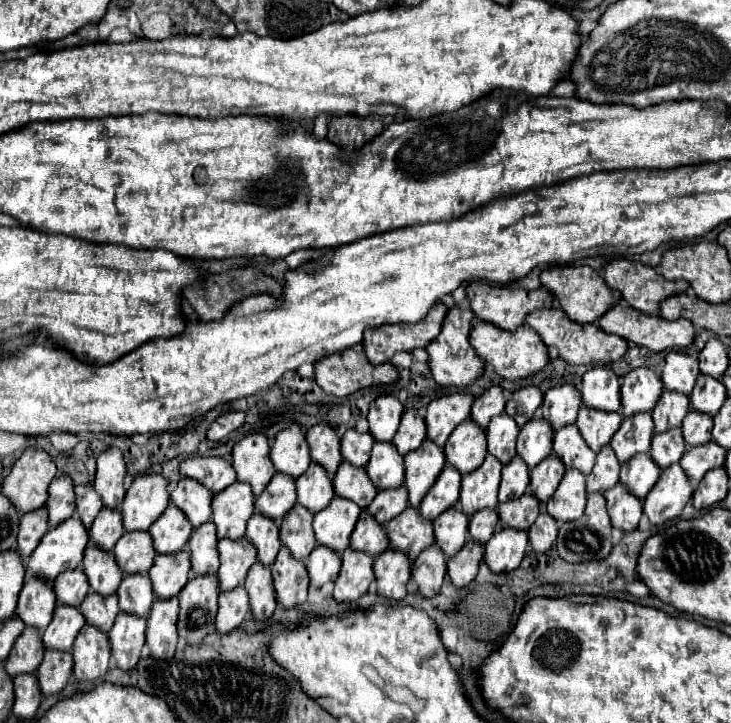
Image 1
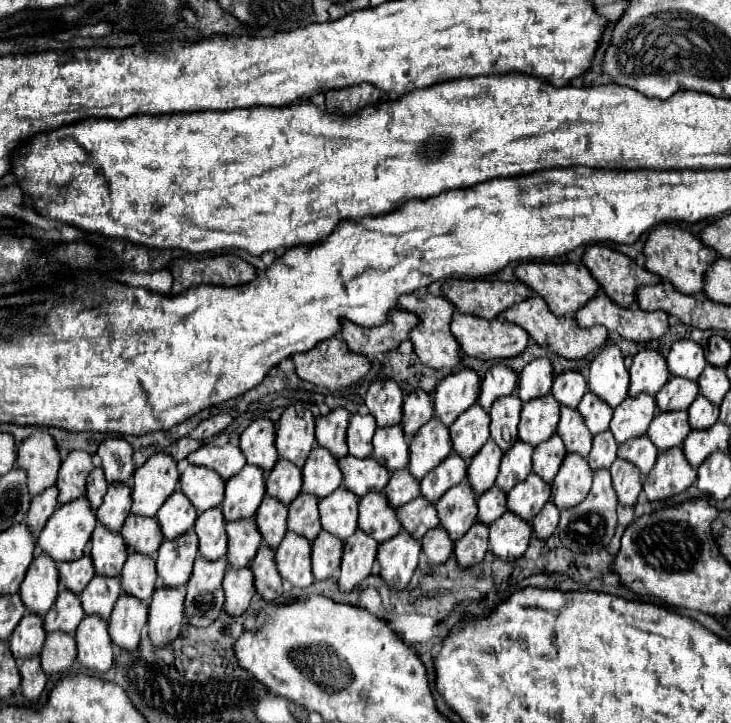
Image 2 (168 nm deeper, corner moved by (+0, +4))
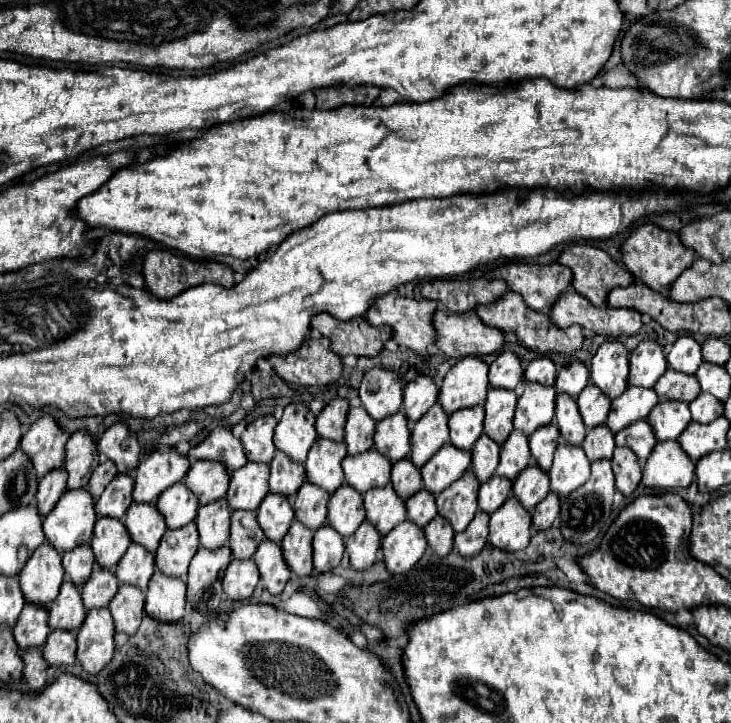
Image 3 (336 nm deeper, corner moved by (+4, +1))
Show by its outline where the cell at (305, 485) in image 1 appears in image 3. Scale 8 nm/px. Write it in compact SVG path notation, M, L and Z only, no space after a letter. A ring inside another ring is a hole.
M318 438L308 452L304 462L308 482L324 488L326 492L334 492L344 482L342 460L346 458L346 444L338 444L334 440Z

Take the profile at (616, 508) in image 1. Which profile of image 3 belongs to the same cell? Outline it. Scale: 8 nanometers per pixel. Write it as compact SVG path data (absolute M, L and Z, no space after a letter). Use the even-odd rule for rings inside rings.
M616 448L612 456L612 468L616 474L616 488L624 494L630 496L642 478L642 468L638 464L638 456L630 452L630 448Z

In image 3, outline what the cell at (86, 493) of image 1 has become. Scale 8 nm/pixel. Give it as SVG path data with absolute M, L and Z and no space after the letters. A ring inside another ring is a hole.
M106 460L106 462L102 462L102 464L98 464L94 468L94 472L90 476L90 482L88 482L88 492L94 496L94 500L100 498L100 494L114 480L116 474L118 474L118 470L116 470L116 466L110 460Z

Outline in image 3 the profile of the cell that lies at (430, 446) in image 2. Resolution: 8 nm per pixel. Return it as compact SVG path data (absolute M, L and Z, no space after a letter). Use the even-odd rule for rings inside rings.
M434 404L412 428L410 460L422 468L448 442L448 416L440 404Z

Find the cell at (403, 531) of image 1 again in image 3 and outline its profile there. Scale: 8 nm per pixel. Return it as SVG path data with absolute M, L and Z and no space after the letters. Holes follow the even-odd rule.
M424 488L422 492L416 492L414 496L410 496L410 500L406 500L406 508L408 508L408 520L416 522L418 526L426 526L438 514L434 494L426 492Z

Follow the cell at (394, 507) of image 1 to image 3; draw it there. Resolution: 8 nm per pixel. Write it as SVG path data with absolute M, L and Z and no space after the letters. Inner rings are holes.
M402 458L392 466L392 486L404 500L408 500L422 488L420 470L414 468L414 464L410 464L410 458Z

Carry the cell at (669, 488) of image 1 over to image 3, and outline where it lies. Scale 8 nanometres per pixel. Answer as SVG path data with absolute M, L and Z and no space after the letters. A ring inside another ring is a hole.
M674 440L670 444L656 444L652 454L648 456L642 470L642 484L656 488L686 488L694 480L694 462L682 452L682 446Z

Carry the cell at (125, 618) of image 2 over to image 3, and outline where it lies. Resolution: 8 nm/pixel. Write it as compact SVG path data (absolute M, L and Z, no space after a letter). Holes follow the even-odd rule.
M124 584L118 588L118 592L112 598L108 608L114 616L116 630L134 634L140 626L142 616L144 616L144 594L140 592L140 588Z

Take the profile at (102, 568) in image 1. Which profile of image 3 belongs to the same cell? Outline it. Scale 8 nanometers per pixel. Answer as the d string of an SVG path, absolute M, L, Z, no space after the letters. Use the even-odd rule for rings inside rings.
M102 516L96 520L94 526L94 538L90 542L96 562L102 568L114 570L118 560L124 556L124 552L130 546L130 534L126 532L126 526L118 518Z

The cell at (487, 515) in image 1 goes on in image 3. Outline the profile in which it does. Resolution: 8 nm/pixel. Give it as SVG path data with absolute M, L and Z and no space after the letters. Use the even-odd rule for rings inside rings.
M492 476L490 480L486 480L486 484L480 484L478 506L480 510L492 514L506 502L508 494L512 494L512 480L502 480L500 476Z

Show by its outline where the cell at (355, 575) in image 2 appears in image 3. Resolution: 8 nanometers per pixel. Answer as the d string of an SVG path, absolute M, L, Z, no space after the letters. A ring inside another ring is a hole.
M364 520L358 530L348 536L344 542L346 542L346 550L350 554L350 566L354 570L366 570L374 564L376 556L378 556L378 550L380 550L380 532L368 522Z

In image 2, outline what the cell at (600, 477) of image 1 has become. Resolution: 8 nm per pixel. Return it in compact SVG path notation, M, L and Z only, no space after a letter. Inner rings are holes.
M610 431L598 433L594 437L594 445L592 451L588 455L588 463L592 471L598 469L610 469L610 465L616 461L616 451L618 451L618 443L614 441Z

